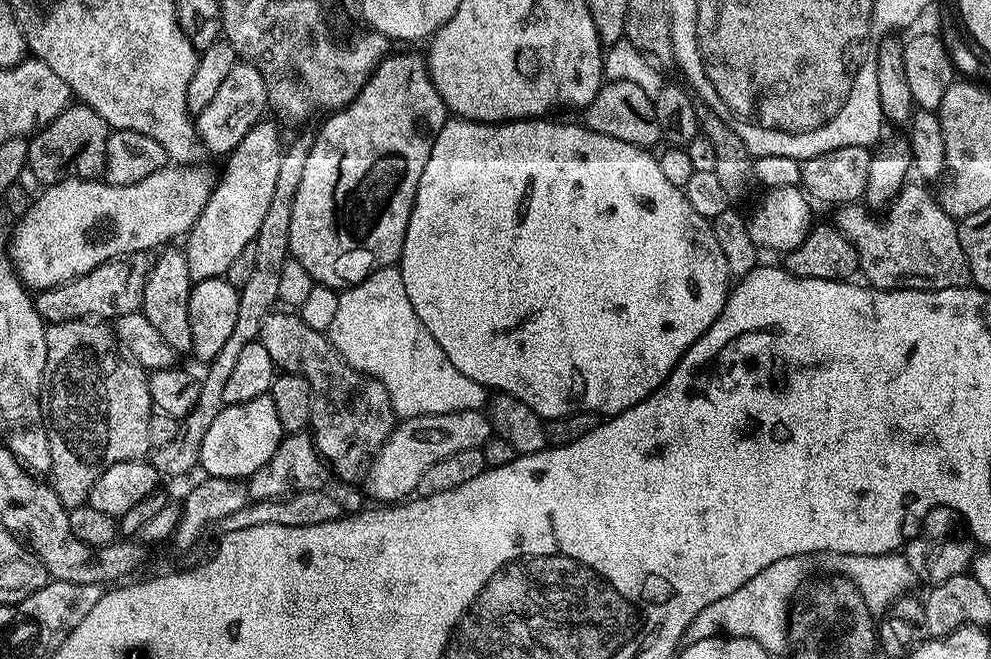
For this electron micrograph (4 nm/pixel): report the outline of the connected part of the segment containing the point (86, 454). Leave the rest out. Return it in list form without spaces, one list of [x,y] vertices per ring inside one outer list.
[[[91,318],[87,320],[67,320],[61,324],[48,324],[44,333],[46,334],[46,366],[44,367],[44,381],[40,387],[40,410],[44,413],[44,426],[48,430],[48,445],[52,459],[50,486],[58,494],[58,498],[64,503],[65,508],[71,510],[88,503],[90,486],[94,486],[94,482],[98,482],[100,475],[110,466],[127,460],[138,460],[149,455],[150,426],[148,423],[152,417],[154,405],[148,389],[149,373],[141,368],[136,361],[129,360],[123,354],[118,354],[118,345],[113,329],[107,323],[97,322]]]

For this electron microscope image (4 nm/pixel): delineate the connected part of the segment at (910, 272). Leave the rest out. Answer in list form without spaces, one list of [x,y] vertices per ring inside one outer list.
[[[905,183],[900,193],[892,199],[892,203],[887,205],[883,213],[884,220],[880,214],[869,210],[860,202],[835,209],[835,227],[855,246],[863,279],[873,288],[923,288],[925,292],[969,287],[972,284],[972,271],[966,258],[966,250],[962,250],[957,221],[950,214],[946,214],[939,199],[935,195],[931,196],[924,189],[927,187],[923,183],[912,183]]]

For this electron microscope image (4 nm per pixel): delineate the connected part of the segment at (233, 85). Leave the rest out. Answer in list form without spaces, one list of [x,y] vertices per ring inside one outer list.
[[[237,62],[234,70],[226,74],[221,88],[218,89],[218,94],[214,94],[206,110],[202,110],[195,117],[196,134],[200,143],[204,145],[205,153],[233,152],[238,142],[246,138],[249,130],[260,123],[267,107],[267,88],[262,74],[253,65]]]

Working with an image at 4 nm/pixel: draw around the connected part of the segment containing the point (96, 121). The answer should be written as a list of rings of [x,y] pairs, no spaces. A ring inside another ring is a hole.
[[[73,103],[28,140],[27,171],[32,171],[33,178],[41,180],[44,186],[73,178],[90,180],[99,177],[104,170],[109,131],[107,122],[94,109]]]

